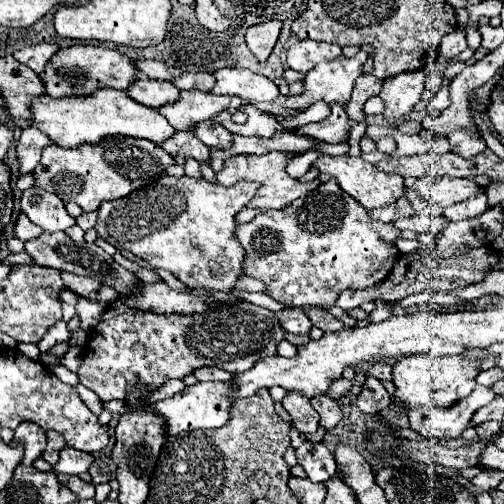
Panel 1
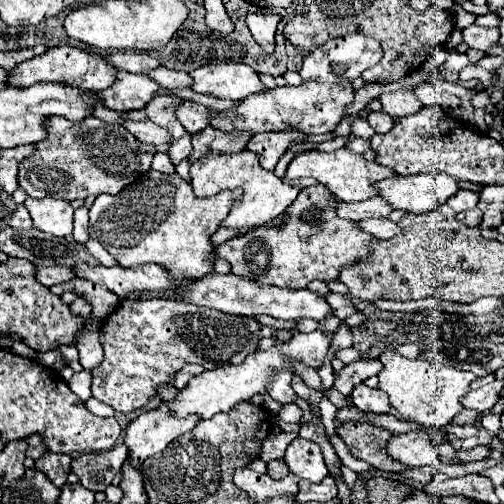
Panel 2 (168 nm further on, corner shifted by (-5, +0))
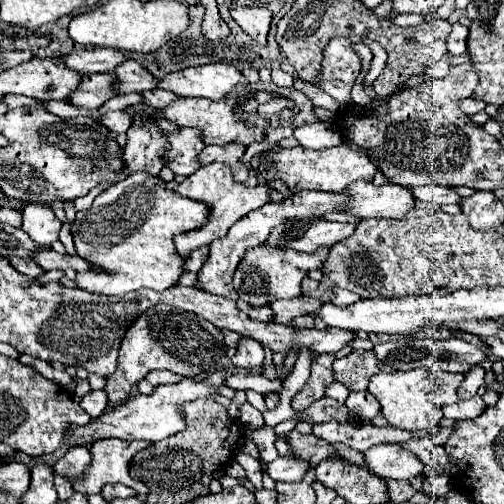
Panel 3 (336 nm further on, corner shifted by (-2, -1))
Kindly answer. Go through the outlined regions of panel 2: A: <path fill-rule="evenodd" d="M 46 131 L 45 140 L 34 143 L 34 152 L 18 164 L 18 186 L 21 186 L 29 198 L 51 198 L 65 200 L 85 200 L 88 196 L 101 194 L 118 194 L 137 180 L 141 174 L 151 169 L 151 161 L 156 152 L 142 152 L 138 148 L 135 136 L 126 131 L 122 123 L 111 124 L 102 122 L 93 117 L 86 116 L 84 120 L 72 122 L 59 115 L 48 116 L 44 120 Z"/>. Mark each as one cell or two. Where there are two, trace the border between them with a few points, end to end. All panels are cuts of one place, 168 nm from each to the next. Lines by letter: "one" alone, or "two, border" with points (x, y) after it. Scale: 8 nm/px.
A: one

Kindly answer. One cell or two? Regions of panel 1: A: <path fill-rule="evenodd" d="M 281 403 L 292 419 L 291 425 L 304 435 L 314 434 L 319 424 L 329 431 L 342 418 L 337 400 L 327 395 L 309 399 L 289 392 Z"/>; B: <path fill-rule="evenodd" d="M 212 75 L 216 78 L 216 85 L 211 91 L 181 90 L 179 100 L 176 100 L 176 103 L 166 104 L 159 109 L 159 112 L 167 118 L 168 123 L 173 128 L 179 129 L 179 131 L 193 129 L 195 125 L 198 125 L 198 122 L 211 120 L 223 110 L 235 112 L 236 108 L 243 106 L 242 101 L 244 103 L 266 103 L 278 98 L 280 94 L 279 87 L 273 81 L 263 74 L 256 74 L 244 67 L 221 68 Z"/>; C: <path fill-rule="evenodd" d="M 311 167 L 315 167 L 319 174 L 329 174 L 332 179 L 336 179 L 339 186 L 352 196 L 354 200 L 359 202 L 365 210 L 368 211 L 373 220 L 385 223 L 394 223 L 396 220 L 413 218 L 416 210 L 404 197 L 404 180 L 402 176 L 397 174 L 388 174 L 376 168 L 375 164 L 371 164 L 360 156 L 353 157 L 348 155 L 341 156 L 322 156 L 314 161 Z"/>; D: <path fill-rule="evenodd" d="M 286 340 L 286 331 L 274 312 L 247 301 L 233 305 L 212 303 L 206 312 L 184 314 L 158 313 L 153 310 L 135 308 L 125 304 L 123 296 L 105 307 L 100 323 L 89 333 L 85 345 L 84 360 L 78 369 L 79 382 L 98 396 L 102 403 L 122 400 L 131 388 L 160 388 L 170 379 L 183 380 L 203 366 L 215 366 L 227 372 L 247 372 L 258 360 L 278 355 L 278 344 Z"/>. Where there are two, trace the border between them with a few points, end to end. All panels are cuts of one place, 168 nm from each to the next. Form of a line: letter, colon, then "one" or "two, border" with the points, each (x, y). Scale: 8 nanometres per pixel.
A: two, border (309, 399), (311, 407), (319, 416), (319, 423)
B: two, border (210, 91), (218, 94), (236, 95), (243, 100)
C: two, border (403, 196), (400, 196), (393, 203), (368, 211)
D: one

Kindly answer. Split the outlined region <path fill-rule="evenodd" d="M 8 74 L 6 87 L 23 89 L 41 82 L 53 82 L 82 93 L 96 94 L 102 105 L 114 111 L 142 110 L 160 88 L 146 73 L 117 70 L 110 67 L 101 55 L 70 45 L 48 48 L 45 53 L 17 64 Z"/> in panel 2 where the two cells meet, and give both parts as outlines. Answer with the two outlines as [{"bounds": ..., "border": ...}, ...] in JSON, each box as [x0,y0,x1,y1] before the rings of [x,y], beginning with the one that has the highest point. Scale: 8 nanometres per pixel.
[{"bounds":[6,45,117,94],"border":[[[62,45],[48,48],[45,53],[17,64],[15,68],[8,71],[6,87],[23,89],[41,82],[53,82],[82,93],[97,94],[113,84],[115,73],[117,69],[110,67],[101,55],[70,45]]]},{"bounds":[96,70,159,111],"border":[[[117,70],[113,84],[96,95],[102,105],[114,111],[142,110],[159,88],[146,73]]]}]

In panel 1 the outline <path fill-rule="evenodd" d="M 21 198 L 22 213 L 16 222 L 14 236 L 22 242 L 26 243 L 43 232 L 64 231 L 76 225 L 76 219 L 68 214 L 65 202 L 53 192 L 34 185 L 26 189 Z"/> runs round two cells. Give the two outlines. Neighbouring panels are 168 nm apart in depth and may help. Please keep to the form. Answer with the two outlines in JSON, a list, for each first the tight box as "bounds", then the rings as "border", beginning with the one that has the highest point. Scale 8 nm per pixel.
[{"bounds":[21,185,76,232],"border":[[[34,185],[26,189],[21,198],[22,213],[43,232],[64,231],[76,225],[76,219],[68,214],[65,202],[53,192]]]},{"bounds":[14,213,43,243],"border":[[[20,213],[19,215],[14,228],[14,236],[16,238],[20,238],[22,242],[26,243],[27,241],[43,234],[42,228],[33,224],[26,214]]]}]

